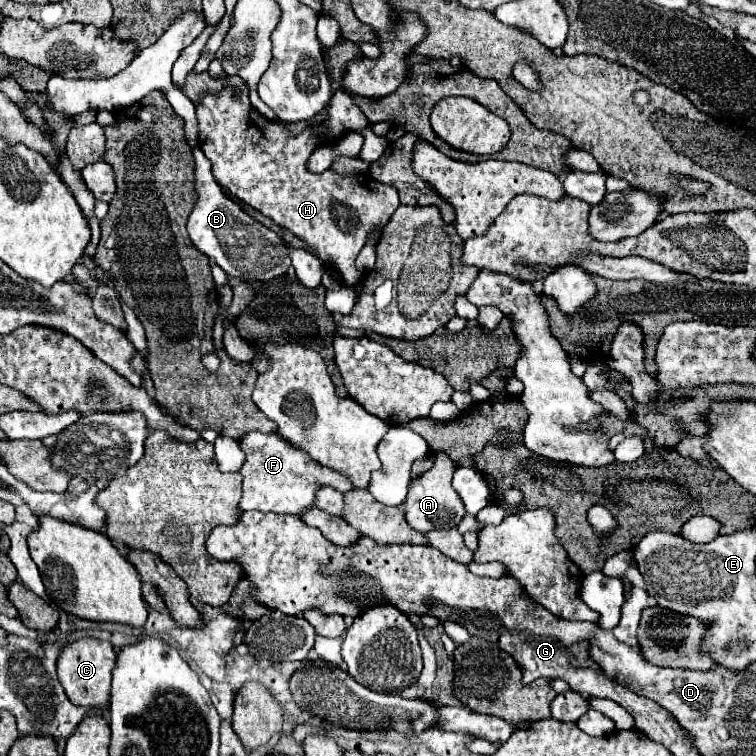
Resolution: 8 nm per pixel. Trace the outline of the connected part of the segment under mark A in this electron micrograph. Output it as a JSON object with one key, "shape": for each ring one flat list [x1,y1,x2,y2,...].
{"shape":[[439,454,435,458,435,466,409,484,409,494,403,504,403,510,405,510,407,522,411,528,427,534,431,530,455,528,461,522,461,518,465,516,465,506,461,502,459,494,451,486,453,472,455,472,455,464,445,454]]}

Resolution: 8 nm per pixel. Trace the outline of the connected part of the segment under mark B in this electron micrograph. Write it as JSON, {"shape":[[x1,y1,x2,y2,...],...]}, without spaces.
{"shape":[[193,148,195,156,195,188,199,192,199,200,189,216,187,232,191,242,199,252,203,252,211,262,221,266,229,276,243,278,247,282,257,280,275,280,287,274,287,268,291,266,291,258,287,256,285,242,253,220,249,214,245,214,227,194,225,190,215,182,211,172,211,162,203,156,201,148]]}

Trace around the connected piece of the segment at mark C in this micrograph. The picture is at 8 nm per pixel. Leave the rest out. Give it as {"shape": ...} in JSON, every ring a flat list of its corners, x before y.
{"shape":[[79,638,61,650,57,658,57,676,59,682,67,694,67,698,73,704,89,706,91,710,103,708,109,702,109,690,111,690,111,670,115,666,115,650,107,640,97,638]]}

